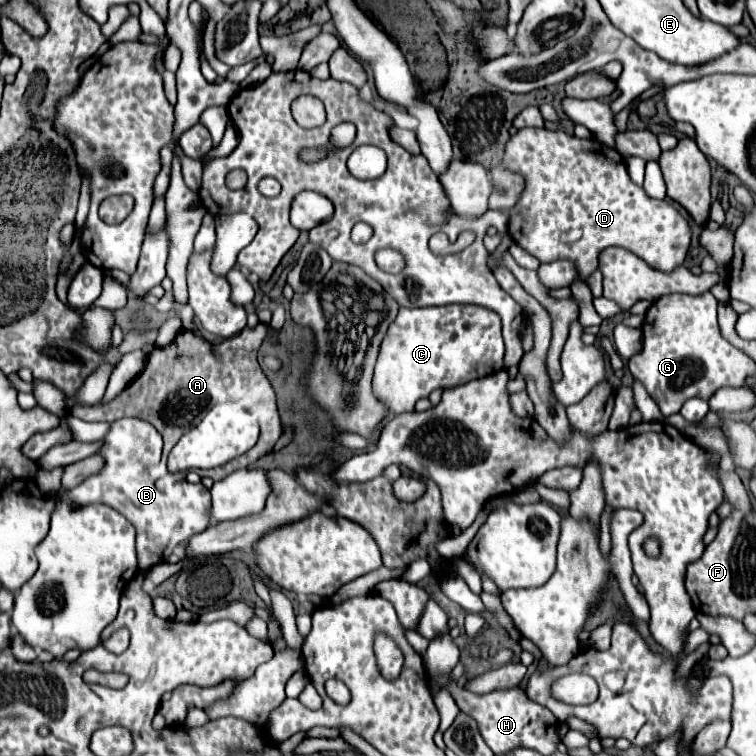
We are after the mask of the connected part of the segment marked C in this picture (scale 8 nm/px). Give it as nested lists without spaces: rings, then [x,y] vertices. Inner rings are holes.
[[[459,303],[401,309],[383,337],[373,371],[375,397],[387,407],[383,419],[413,411],[417,399],[427,397],[433,389],[463,385],[505,369],[503,353],[501,319],[491,309]]]

